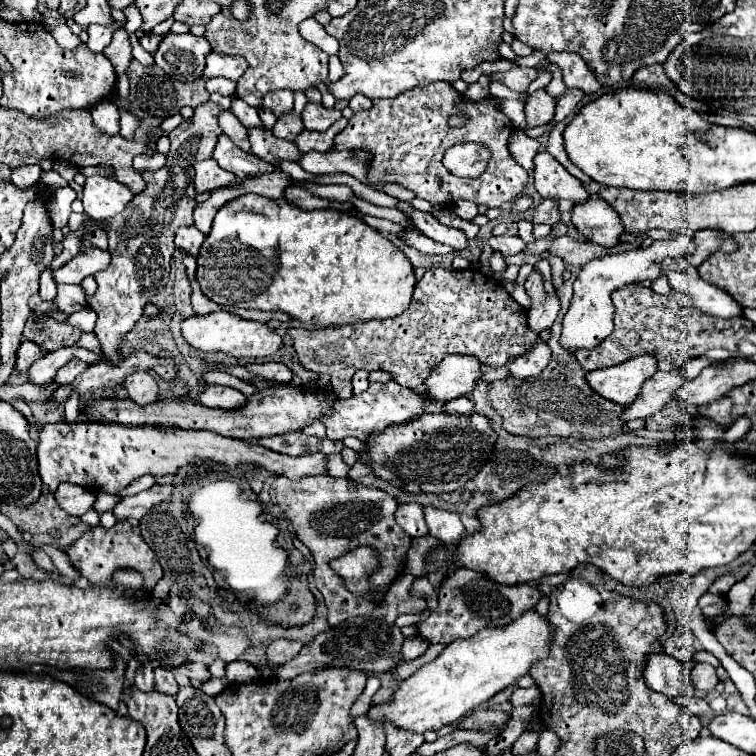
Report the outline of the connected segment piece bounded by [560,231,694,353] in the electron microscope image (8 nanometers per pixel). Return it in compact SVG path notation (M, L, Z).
M684 231L672 239L654 241L648 249L634 249L622 253L608 253L600 259L592 259L586 263L576 279L576 293L570 301L570 307L562 319L562 335L560 343L566 351L574 353L578 349L596 349L610 333L612 333L612 315L614 305L610 301L610 293L618 287L638 283L638 281L654 281L660 277L660 263L666 257L688 257L694 253L694 233Z

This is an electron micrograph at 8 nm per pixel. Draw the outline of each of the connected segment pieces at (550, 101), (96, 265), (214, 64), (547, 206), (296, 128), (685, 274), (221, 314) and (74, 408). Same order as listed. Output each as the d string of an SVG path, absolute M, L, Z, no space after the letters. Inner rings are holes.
M538 89L534 93L530 93L528 101L526 101L526 125L528 127L538 127L538 125L546 125L554 119L556 109L556 99L546 91L546 89Z
M90 241L84 243L84 251L78 253L72 261L68 261L64 267L54 271L56 283L82 283L84 277L94 275L102 269L106 269L110 263L110 253L94 247Z
M212 51L206 57L204 79L210 79L210 77L228 77L232 81L238 81L244 75L246 67L248 67L248 63L240 55L220 55L220 53Z
M542 199L542 203L536 207L532 223L546 223L554 225L560 221L560 211L558 211L558 201L554 199Z
M288 111L288 113L282 113L274 127L272 127L272 135L280 137L280 139L286 139L286 141L294 141L296 135L304 129L304 123L302 123L302 117L296 113L296 111Z
M688 267L682 273L668 271L666 277L670 281L670 287L674 291L688 295L692 299L694 307L702 313L708 313L708 315L720 317L720 319L744 315L744 307L740 307L740 303L736 303L736 299L732 299L732 295L728 295L728 291L700 279L698 270L694 267Z
M218 311L218 313L208 313L208 315L192 315L192 317L184 319L182 321L182 335L192 347L196 347L204 353L222 351L222 353L230 353L234 357L264 359L264 357L274 355L282 345L280 335L276 331L268 329L264 323L248 321L242 317L236 317L228 311Z
M72 392L64 403L65 420L67 423L75 423L79 415L79 395Z

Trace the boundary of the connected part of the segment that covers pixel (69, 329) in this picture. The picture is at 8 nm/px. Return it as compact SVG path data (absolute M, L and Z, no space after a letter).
M32 297L30 317L24 327L24 337L38 343L44 351L56 351L60 347L76 345L76 341L80 339L80 329L48 317L46 311L36 309L36 305L40 305L40 299Z

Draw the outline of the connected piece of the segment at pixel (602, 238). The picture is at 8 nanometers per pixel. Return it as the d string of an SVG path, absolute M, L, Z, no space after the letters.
M590 197L588 203L572 209L572 225L590 243L602 247L614 247L624 233L620 217L606 201Z

